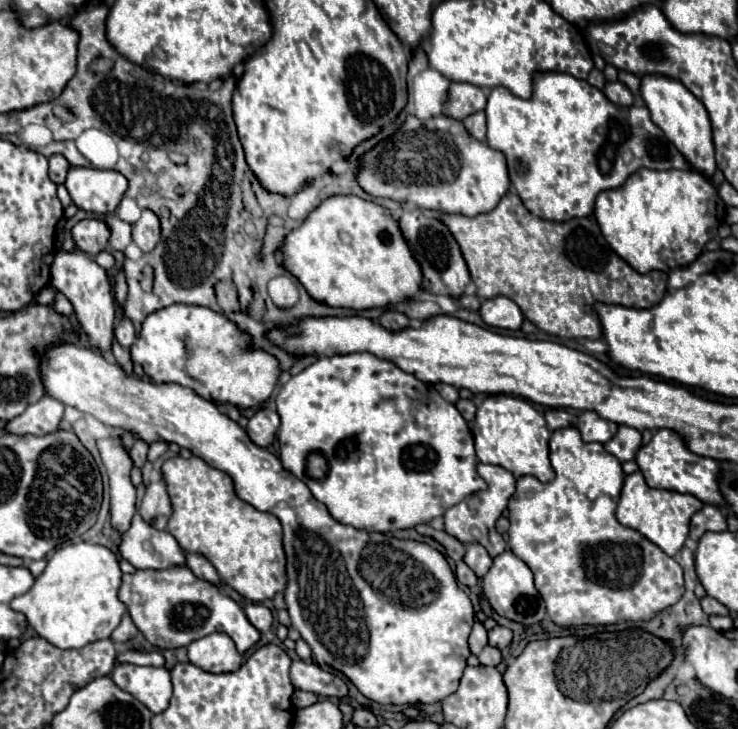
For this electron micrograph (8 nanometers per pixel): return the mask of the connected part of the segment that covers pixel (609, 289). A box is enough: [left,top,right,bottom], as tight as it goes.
[443,193,667,341]

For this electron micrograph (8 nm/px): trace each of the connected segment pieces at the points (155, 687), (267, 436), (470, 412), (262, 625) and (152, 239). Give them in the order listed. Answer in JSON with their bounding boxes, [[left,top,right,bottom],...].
[[111,663,171,713],[247,409,279,447],[455,399,475,421],[245,603,273,633],[133,209,161,253]]

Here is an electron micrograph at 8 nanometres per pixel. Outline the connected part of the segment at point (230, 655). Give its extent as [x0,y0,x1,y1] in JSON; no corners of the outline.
[187,633,243,673]

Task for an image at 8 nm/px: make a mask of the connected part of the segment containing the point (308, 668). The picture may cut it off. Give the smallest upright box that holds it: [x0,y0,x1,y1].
[291,661,347,697]

